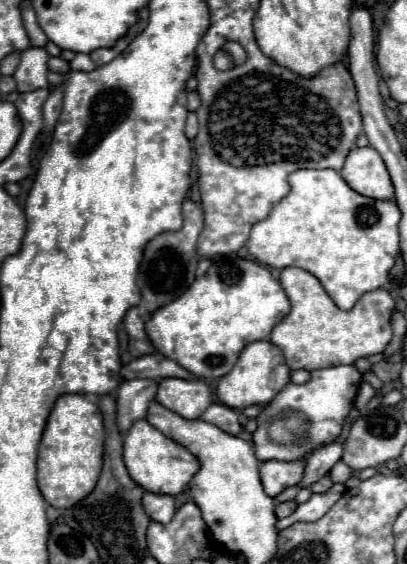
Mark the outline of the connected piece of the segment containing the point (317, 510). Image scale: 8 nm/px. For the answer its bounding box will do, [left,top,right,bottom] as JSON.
[275,484,345,532]

